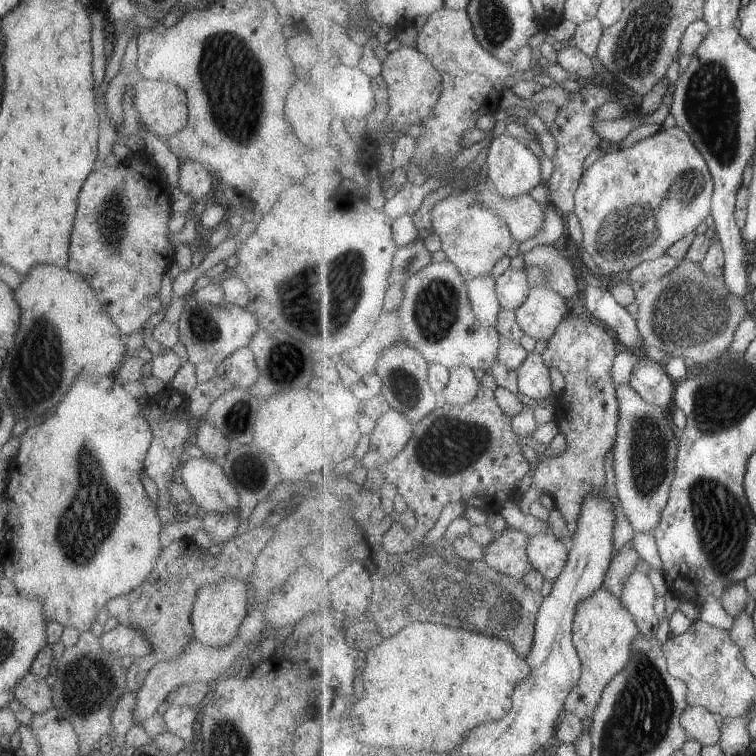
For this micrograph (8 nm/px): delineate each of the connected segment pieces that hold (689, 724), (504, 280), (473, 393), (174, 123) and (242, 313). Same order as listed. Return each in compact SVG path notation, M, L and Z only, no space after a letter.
M689 707L683 714L683 725L690 738L708 746L721 742L723 737L722 719L722 715L713 713L706 707Z
M510 267L497 280L497 289L503 308L517 310L528 300L533 286L526 268L518 270Z
M460 365L451 369L451 381L444 394L443 402L453 405L465 405L472 402L479 393L482 382L478 380L478 374L468 365Z
M137 76L136 78L142 78L142 80L138 80L136 84L134 84L134 108L138 110L138 114L140 115L141 122L146 128L146 130L154 133L156 136L160 138L166 139L177 132L180 132L187 123L188 120L188 105L186 104L186 94L184 94L184 90L180 90L178 86L174 83L169 83L166 81L157 81L157 80L144 80L144 77Z
M188 295L179 320L179 341L186 348L189 356L188 361L193 365L204 361L218 364L228 358L235 350L248 347L251 338L258 329L257 318L249 308L225 301L221 305L213 305Z

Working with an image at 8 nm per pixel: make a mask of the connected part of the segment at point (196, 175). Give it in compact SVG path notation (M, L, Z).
M185 159L179 165L179 187L194 202L203 200L212 188L210 169L201 162Z

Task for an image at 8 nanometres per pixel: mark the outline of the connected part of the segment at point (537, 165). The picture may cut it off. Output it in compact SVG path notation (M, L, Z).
M504 132L493 140L488 152L488 162L486 167L489 171L489 178L494 186L507 197L519 197L527 195L542 184L542 160L534 154L534 150L529 147L528 143L518 140L508 132Z

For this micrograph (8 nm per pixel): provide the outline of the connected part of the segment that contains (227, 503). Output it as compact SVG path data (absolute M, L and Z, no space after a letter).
M186 457L182 466L183 485L190 491L193 502L201 509L201 513L233 513L240 514L239 496L236 487L228 480L221 462L206 457Z

